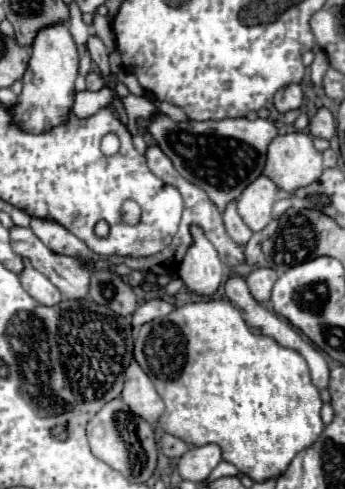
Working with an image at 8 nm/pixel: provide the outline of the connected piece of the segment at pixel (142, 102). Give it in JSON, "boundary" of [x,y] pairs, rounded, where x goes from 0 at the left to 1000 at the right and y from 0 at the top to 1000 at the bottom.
{"boundary":[[[383,196],[348,200],[371,237],[368,264],[383,276],[403,272],[400,243],[435,241],[441,233],[458,233],[458,221],[423,200],[423,196]]]}

